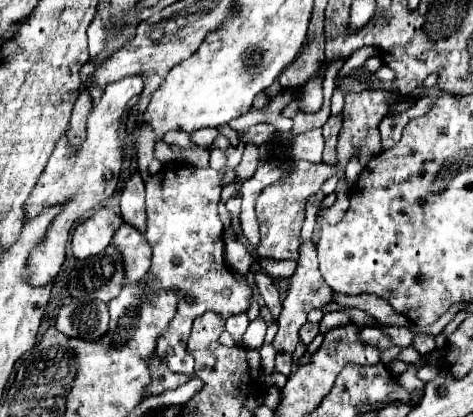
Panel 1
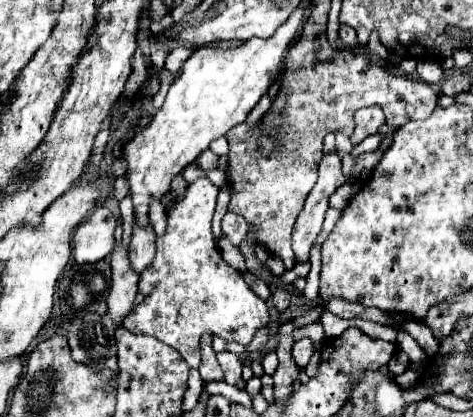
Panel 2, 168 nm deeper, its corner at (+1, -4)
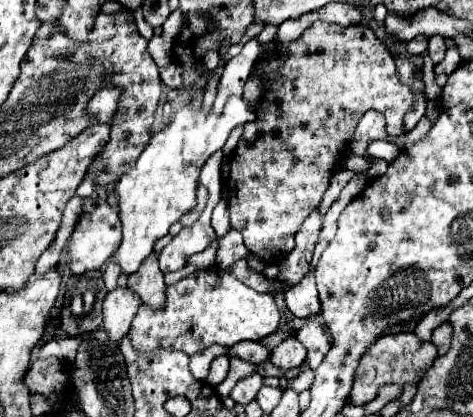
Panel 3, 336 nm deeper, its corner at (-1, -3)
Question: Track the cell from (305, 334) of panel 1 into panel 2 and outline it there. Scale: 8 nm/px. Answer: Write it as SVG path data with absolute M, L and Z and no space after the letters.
M301 339L293 345L293 361L303 369L309 363L309 357L313 353L313 341L311 339Z

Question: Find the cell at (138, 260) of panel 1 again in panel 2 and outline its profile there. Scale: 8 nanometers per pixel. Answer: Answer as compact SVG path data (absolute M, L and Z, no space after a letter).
M117 245L115 253L111 255L111 291L107 297L107 315L113 317L113 321L117 321L117 327L133 309L137 283L139 275L133 273L127 251L121 245Z

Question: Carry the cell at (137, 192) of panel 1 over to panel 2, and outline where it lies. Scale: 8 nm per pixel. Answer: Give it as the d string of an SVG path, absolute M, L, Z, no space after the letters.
M133 227L133 237L131 237L131 247L129 247L129 261L131 269L135 273L143 273L155 253L155 233L151 227Z

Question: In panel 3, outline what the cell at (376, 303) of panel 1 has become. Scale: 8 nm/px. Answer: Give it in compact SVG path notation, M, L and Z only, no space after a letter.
M441 324L439 328L435 328L433 330L433 344L437 346L437 352L439 354L443 354L443 352L447 352L447 344L449 344L449 340L451 340L451 324Z

